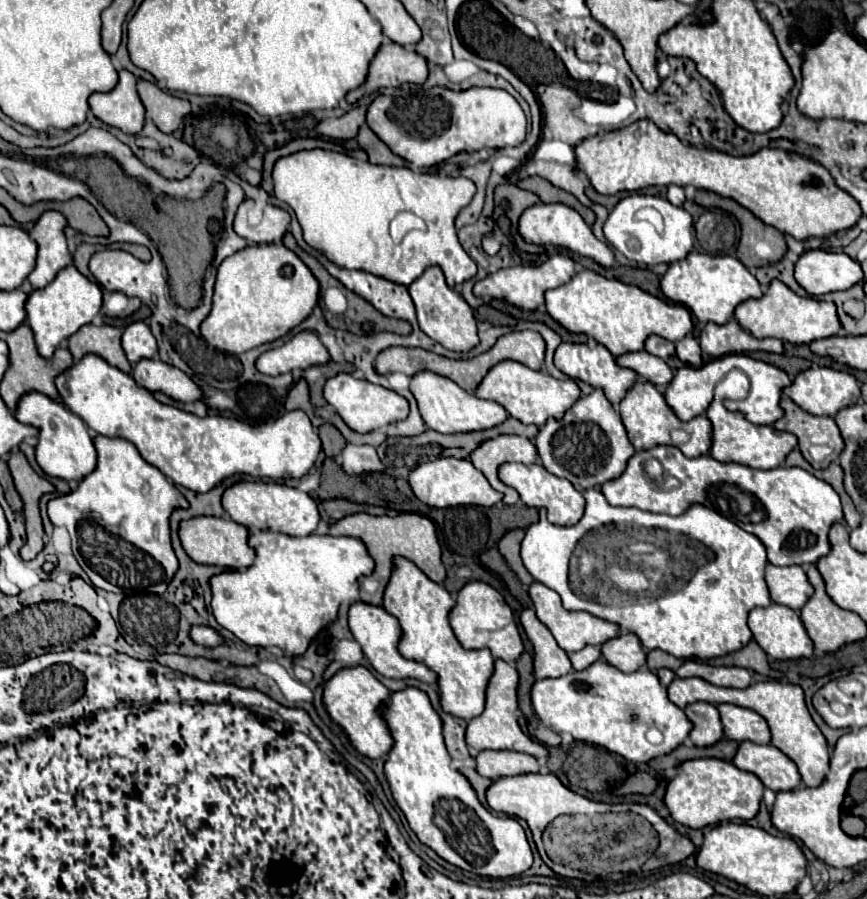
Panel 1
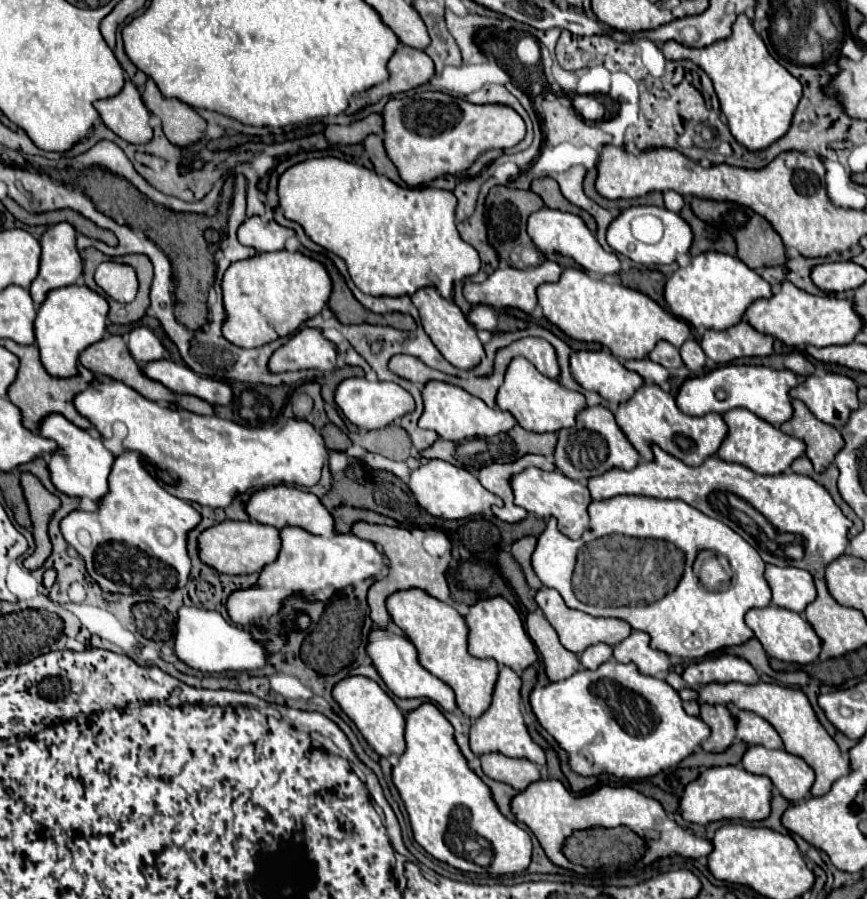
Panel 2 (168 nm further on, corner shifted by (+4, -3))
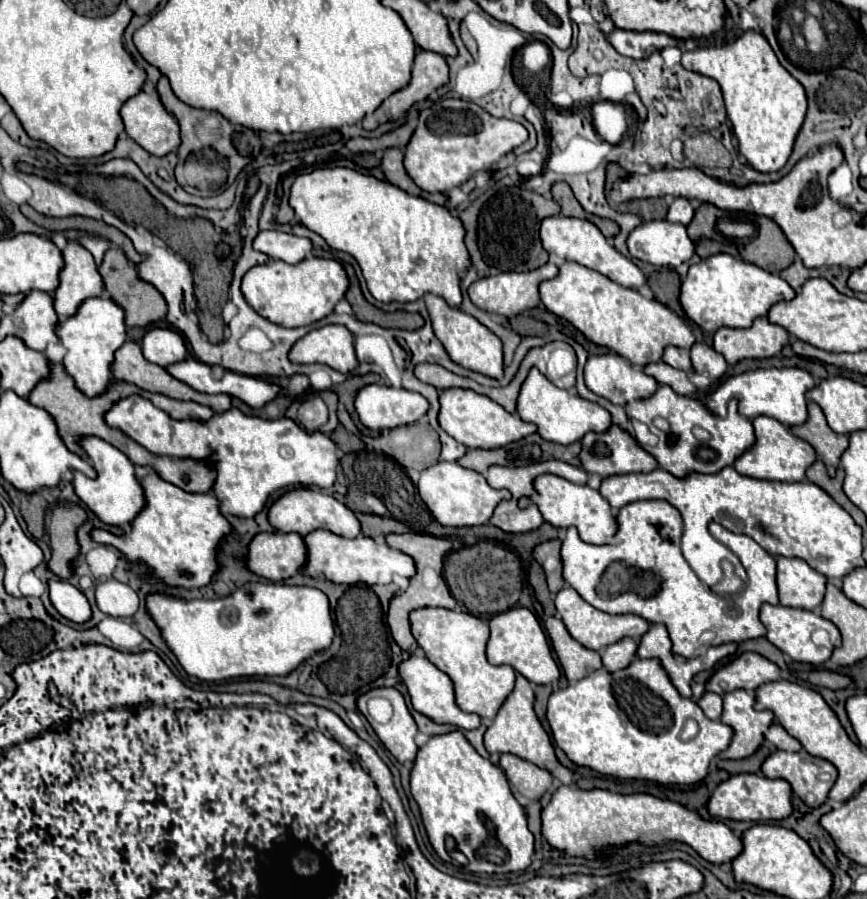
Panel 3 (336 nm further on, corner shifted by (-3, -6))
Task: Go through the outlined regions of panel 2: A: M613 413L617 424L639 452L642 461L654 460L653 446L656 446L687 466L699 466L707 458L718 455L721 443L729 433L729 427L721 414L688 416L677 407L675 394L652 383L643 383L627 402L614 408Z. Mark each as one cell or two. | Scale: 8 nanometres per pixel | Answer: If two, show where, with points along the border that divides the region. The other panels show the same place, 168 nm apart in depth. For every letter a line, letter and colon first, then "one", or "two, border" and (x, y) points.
A: one

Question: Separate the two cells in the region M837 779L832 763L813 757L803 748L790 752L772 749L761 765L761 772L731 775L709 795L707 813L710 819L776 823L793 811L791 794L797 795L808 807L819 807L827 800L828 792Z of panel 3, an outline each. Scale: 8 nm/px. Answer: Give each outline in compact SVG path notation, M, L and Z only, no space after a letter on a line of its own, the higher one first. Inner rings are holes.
M803 748L790 752L772 749L761 765L761 774L770 779L784 779L790 784L792 794L797 795L808 807L819 807L827 800L828 792L837 779L837 770L832 763L813 757Z
M761 773L731 775L709 795L707 813L713 820L776 823L792 814L791 794L790 784L784 779L770 779Z

